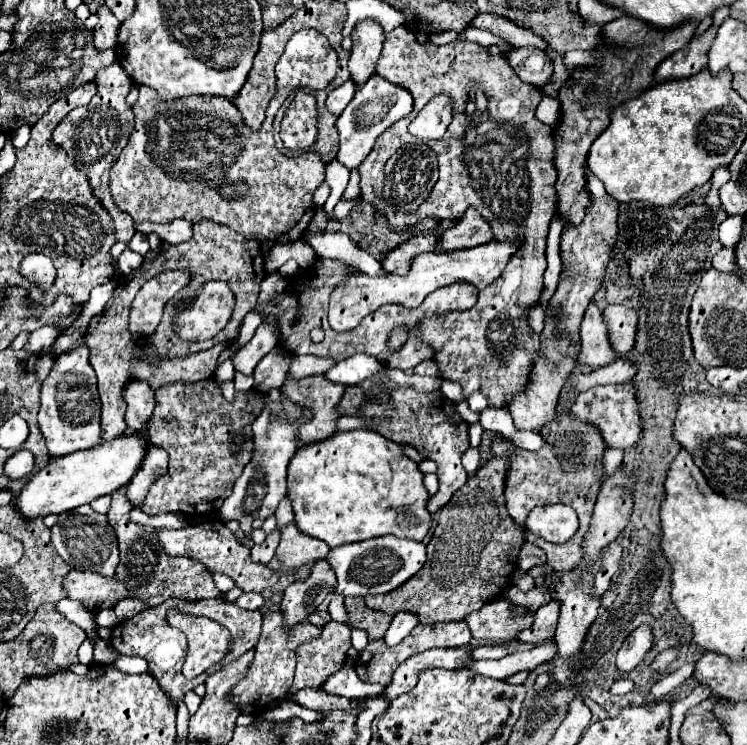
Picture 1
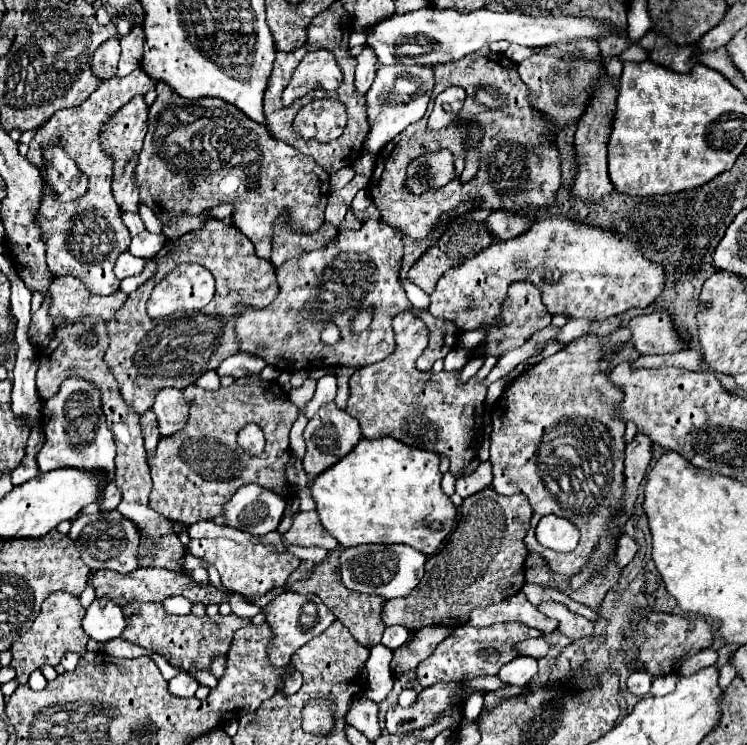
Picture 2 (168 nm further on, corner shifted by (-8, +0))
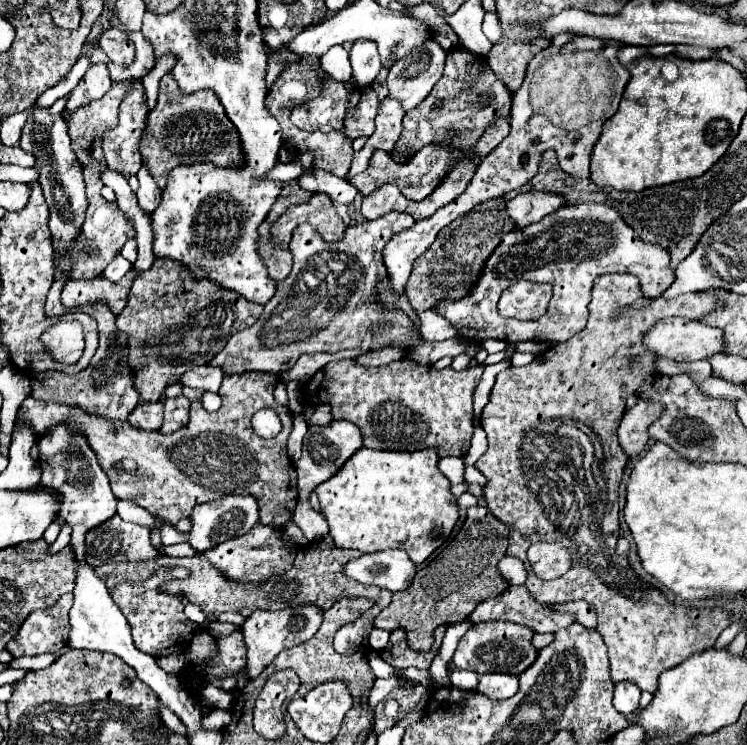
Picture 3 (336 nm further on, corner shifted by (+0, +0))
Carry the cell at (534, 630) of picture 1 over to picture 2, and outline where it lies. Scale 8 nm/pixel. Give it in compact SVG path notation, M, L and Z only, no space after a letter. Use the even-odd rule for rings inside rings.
M504 622L504 624L492 624L486 628L474 628L470 624L454 628L454 632L440 642L440 646L434 650L430 658L418 664L418 684L420 686L432 686L436 682L466 682L474 676L496 676L498 670L512 662L518 652L516 644L528 638L542 636L540 630L518 624L518 622Z

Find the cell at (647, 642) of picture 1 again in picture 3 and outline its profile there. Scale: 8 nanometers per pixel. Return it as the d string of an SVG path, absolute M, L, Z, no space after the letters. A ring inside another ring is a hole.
M618 682L614 688L614 708L622 714L632 714L638 710L640 688L632 682Z

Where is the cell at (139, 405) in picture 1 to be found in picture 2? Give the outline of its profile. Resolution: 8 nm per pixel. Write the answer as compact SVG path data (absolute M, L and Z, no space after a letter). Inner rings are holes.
M164 388L160 394L156 394L156 402L152 410L158 418L158 428L162 436L176 434L180 428L186 426L188 420L188 402L184 394L176 388Z

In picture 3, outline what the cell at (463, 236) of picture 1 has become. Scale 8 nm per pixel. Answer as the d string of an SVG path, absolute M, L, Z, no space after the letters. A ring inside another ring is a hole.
M526 192L508 200L508 216L516 228L524 228L532 222L542 220L552 214L560 206L564 206L564 198L550 192Z

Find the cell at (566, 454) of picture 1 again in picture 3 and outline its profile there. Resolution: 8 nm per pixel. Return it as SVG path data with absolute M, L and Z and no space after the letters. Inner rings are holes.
M604 274L594 282L592 288L592 302L590 302L590 318L586 328L572 336L568 342L558 342L552 348L538 354L530 364L526 366L510 366L504 372L496 376L496 384L490 394L490 402L486 404L480 424L488 436L488 450L480 456L476 462L476 468L486 476L484 484L484 498L488 502L488 508L494 516L504 520L510 526L510 546L508 554L520 558L526 564L528 578L524 586L542 604L556 604L556 602L568 602L568 600L586 600L590 606L594 606L598 614L598 626L596 630L604 638L604 644L608 646L608 658L610 658L610 670L612 670L612 682L634 682L640 686L640 690L656 692L658 688L658 676L684 662L692 654L700 654L706 648L712 648L720 632L730 624L728 612L720 608L686 608L686 606L674 606L666 600L662 592L656 588L652 590L646 582L642 582L628 566L628 560L618 556L614 552L620 522L618 522L618 486L622 482L624 466L626 466L626 454L622 452L618 444L618 426L624 416L626 398L634 394L642 380L648 374L654 374L654 358L656 354L648 352L642 346L644 332L658 320L668 316L682 316L698 320L704 314L712 312L716 308L716 300L710 296L704 296L702 292L696 294L684 294L682 298L662 300L658 298L652 302L646 310L630 310L630 304L640 298L640 282L632 274ZM622 310L620 318L616 322L610 320L612 312ZM632 356L640 356L638 362L628 364ZM572 440L572 446L582 448L582 454L586 454L586 466L578 470L578 484L570 484L570 490L566 482L548 468L548 454L544 448L566 448ZM536 542L558 542L566 546L566 550L572 556L572 568L556 578L556 580L542 580L534 574L530 562L528 562L528 548Z

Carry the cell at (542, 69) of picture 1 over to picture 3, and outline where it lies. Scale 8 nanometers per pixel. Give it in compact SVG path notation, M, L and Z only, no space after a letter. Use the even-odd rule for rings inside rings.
M574 38L565 46L550 46L532 58L528 65L532 68L532 74L526 72L522 86L514 92L508 138L504 138L504 142L496 146L494 152L488 154L488 158L484 158L484 162L480 162L464 194L460 194L448 206L440 208L430 218L424 218L414 226L400 230L386 244L384 264L388 268L388 276L392 280L394 292L404 292L404 284L410 276L414 260L420 258L420 254L424 254L432 246L436 234L444 226L448 226L454 218L464 216L478 204L500 198L506 192L512 192L528 184L534 178L540 158L546 150L552 148L558 152L558 162L562 170L566 170L568 174L576 178L590 178L592 146L600 136L602 124L616 114L624 86L630 78L628 70L622 68L617 58L618 46L620 44L614 40ZM564 48L566 50L578 48L578 50L560 52ZM528 78L532 78L530 84ZM528 96L530 106L528 106Z

